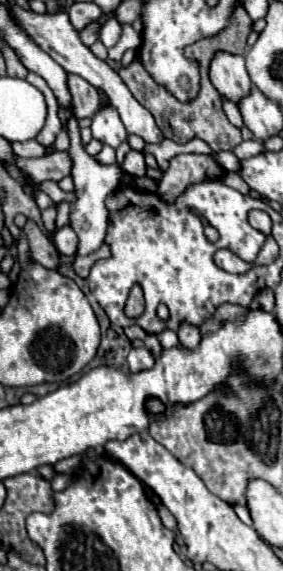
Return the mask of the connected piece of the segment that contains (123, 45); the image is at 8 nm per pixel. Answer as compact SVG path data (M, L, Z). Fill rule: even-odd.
M125 24L122 27L122 34L119 42L109 50L111 60L121 60L123 52L129 49L138 49L142 44L142 33L134 30L131 25Z

